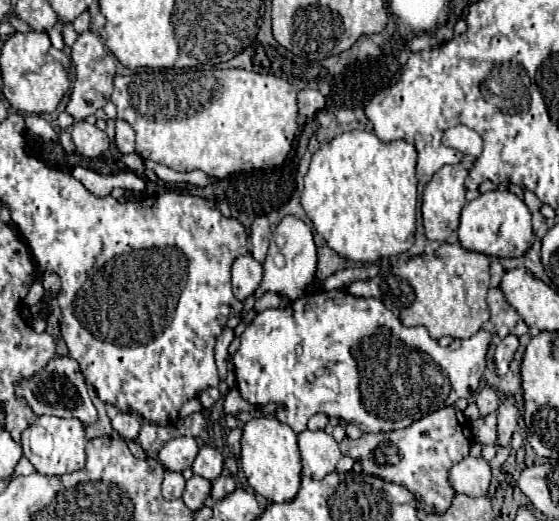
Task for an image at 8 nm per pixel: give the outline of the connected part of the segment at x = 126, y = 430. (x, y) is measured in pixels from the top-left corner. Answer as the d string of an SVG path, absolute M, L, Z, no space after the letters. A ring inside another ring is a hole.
M117 413L111 423L113 423L113 429L115 429L123 439L137 439L141 421L139 421L133 413Z

